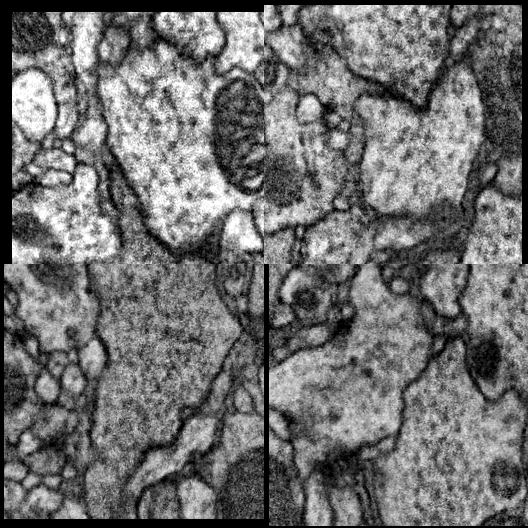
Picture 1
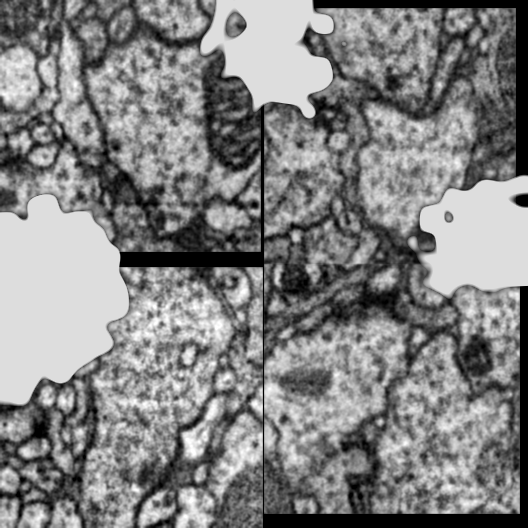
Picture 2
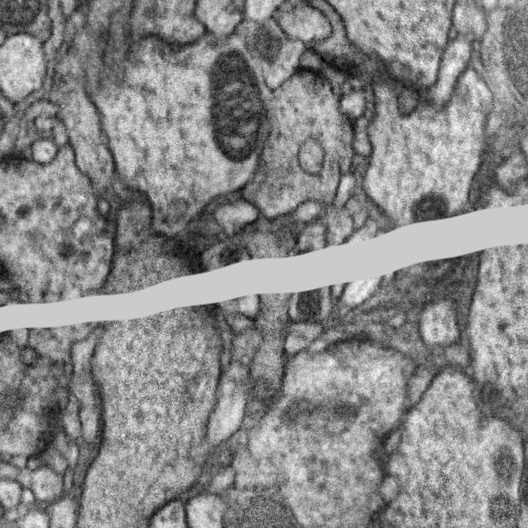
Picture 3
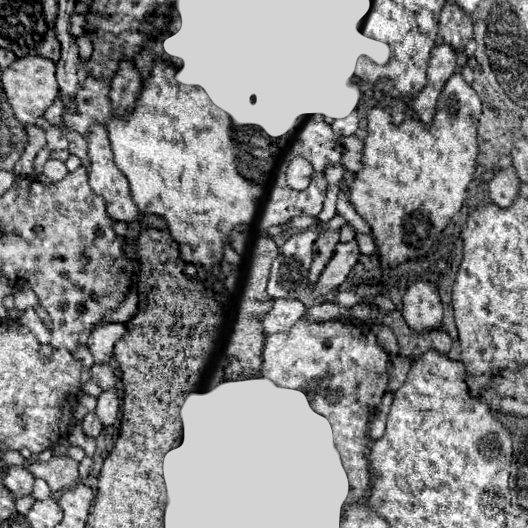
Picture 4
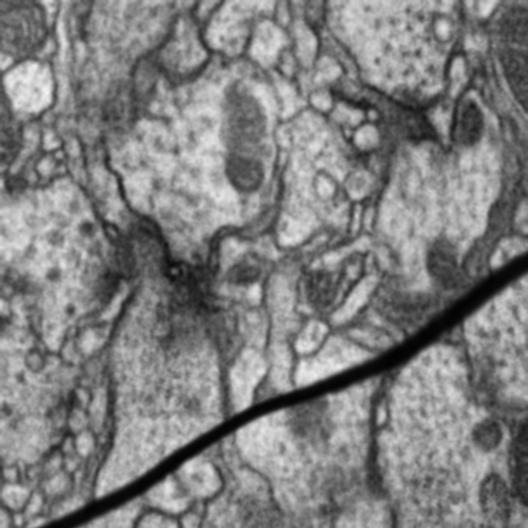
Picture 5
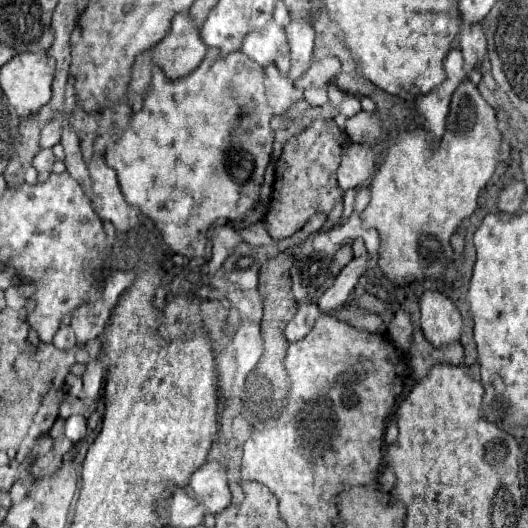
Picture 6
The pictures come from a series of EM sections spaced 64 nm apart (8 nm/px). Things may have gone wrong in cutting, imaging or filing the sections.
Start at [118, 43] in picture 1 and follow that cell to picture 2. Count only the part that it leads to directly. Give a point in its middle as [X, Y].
[93, 32]

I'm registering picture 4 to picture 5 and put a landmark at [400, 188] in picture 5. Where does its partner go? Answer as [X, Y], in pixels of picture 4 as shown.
[376, 169]

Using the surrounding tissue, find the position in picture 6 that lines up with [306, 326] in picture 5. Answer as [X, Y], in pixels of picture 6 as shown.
[297, 312]

